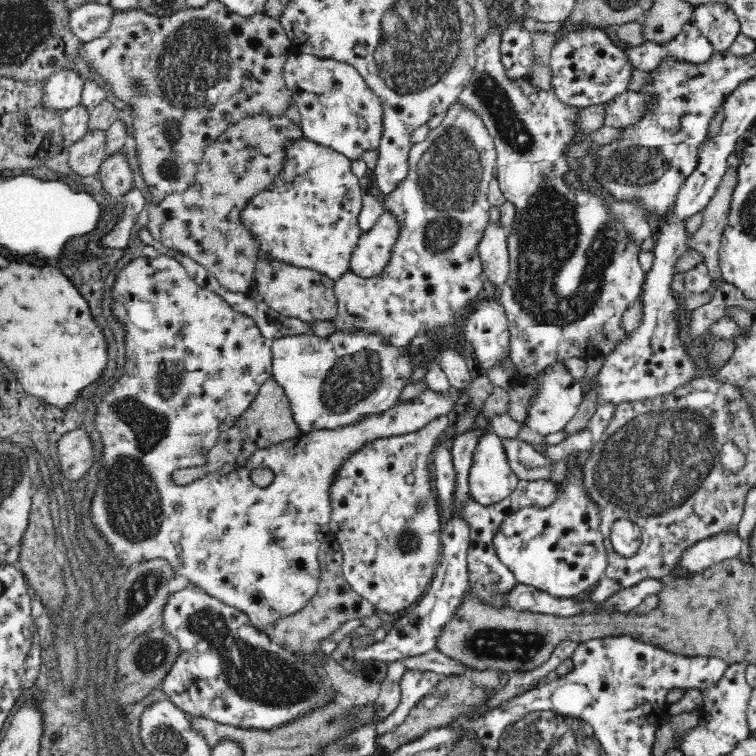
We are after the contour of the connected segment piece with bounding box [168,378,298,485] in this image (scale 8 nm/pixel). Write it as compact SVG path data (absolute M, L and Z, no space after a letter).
M270 378L258 390L252 402L244 408L244 412L240 414L238 424L229 428L221 437L213 444L210 452L207 454L207 463L204 466L178 466L174 468L168 479L177 485L188 485L203 481L205 475L210 472L220 471L224 463L229 462L236 466L245 465L252 454L258 448L266 448L285 440L298 436L296 425L292 422L292 413L288 406L288 397L284 390Z

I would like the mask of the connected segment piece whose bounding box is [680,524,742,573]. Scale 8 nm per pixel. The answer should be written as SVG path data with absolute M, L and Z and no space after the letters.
M726 526L716 534L700 540L689 551L685 552L680 565L690 573L702 573L705 568L736 557L741 550L742 539L736 526Z

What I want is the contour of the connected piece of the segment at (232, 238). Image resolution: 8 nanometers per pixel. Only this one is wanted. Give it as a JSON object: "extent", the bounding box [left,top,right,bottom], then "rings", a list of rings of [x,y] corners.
{"extent":[147,111,304,291],"rings":[[[261,111],[242,117],[241,120],[230,124],[223,134],[204,150],[202,164],[206,164],[208,168],[200,166],[195,181],[186,190],[169,194],[162,202],[148,208],[147,229],[164,246],[186,253],[205,266],[222,286],[232,291],[249,291],[253,286],[254,268],[262,252],[262,243],[260,237],[256,237],[244,224],[244,209],[255,196],[265,193],[280,178],[280,174],[283,174],[288,166],[288,151],[296,142],[304,139],[304,132],[299,124],[294,123],[286,114],[274,115]]]}

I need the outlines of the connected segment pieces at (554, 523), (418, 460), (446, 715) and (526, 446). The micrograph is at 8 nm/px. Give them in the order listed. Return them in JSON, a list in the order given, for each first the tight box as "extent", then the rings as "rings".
[{"extent":[492,483,607,599],"rings":[[[572,483],[562,491],[557,501],[548,508],[526,507],[518,512],[504,515],[492,528],[492,549],[500,562],[504,563],[517,579],[517,583],[536,588],[554,598],[570,599],[591,592],[598,586],[606,570],[607,547],[604,537],[598,530],[596,505],[586,499],[578,483]]]},{"extent":[327,415,451,615],"rings":[[[444,415],[416,432],[372,441],[344,463],[333,486],[332,516],[327,530],[341,544],[345,582],[353,592],[368,600],[379,615],[398,612],[402,615],[416,608],[435,578],[442,558],[440,530],[443,524],[432,484],[428,481],[428,462],[434,442],[447,432],[451,424],[450,416]]]},{"extent":[375,676,485,754],"rings":[[[449,676],[442,677],[441,681],[433,688],[432,692],[428,693],[412,710],[406,718],[406,722],[394,730],[388,732],[380,738],[375,738],[376,748],[380,754],[393,754],[397,749],[409,742],[419,739],[430,730],[446,727],[456,717],[460,710],[474,706],[478,702],[482,702],[485,692],[473,683],[470,676],[458,677]]]},{"extent":[503,439,555,481],"rings":[[[503,439],[503,441],[514,474],[522,480],[546,479],[550,481],[555,461],[548,455],[544,456],[542,447],[519,439]]]}]

